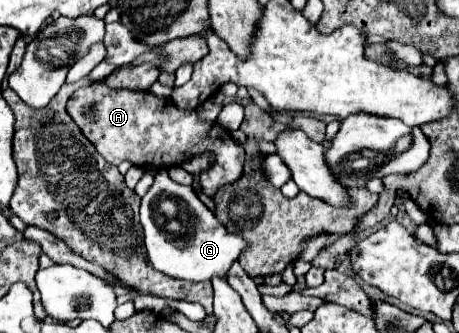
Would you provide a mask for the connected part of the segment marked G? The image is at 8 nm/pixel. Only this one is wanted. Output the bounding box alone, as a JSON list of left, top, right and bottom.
[140,171,248,281]

